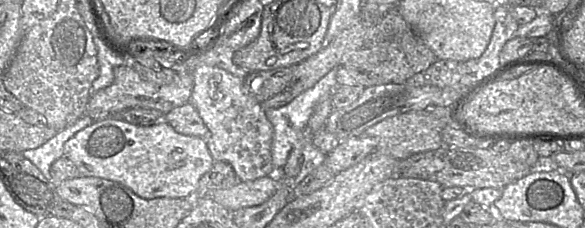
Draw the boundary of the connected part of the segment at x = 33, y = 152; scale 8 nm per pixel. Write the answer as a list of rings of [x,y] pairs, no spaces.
[[[84,114],[74,124],[57,132],[51,139],[35,149],[27,149],[22,152],[23,156],[30,160],[43,174],[43,176],[52,181],[50,167],[54,161],[64,156],[63,146],[81,129],[94,122],[93,118]]]

